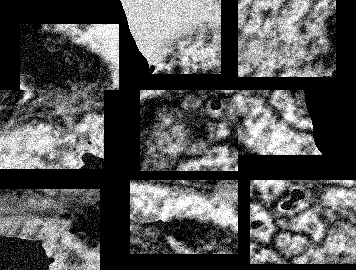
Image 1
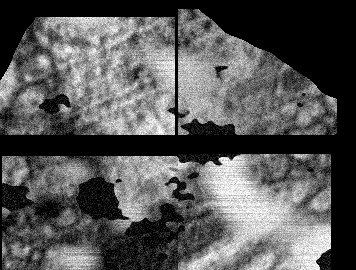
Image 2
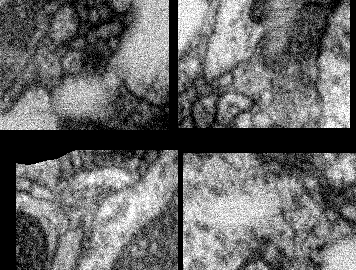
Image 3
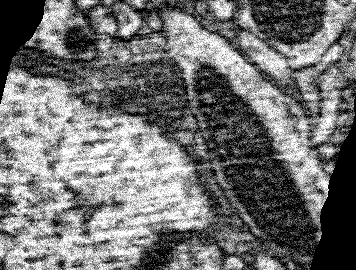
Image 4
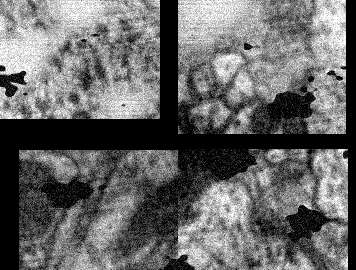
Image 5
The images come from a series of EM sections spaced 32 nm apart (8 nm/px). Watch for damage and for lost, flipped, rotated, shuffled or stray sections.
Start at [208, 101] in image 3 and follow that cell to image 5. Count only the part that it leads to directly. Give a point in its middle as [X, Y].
[203, 86]

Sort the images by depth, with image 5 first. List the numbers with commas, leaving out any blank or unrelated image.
5, 1, 2, 3, 4

